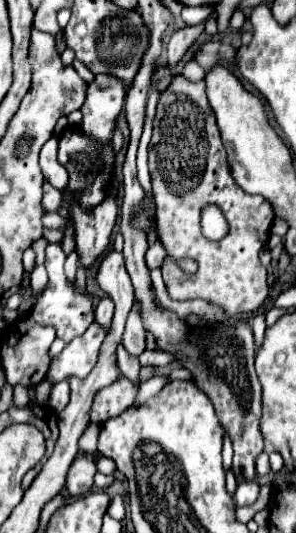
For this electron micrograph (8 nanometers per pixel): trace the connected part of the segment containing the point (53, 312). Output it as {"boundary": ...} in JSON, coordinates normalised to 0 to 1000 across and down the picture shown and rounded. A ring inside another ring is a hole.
{"boundary":[[[166,456],[159,467],[159,486],[152,486],[152,501],[166,512],[166,535],[159,535],[159,550],[145,550],[145,557],[132,557],[105,595],[132,606],[132,610],[172,610],[193,621],[193,632],[213,636],[220,644],[233,644],[240,636],[280,629],[294,621],[294,614],[321,602],[314,591],[314,568],[301,561],[301,553],[274,553],[260,550],[253,535],[240,535],[213,512],[213,493],[220,493],[220,475],[206,467],[199,456]]]}

